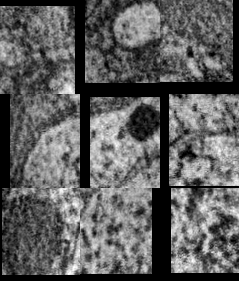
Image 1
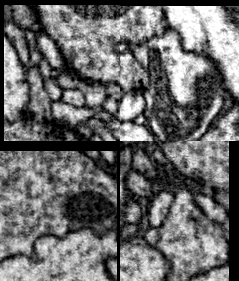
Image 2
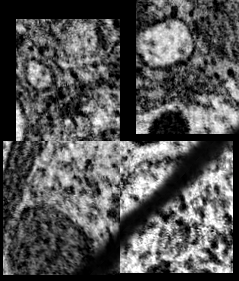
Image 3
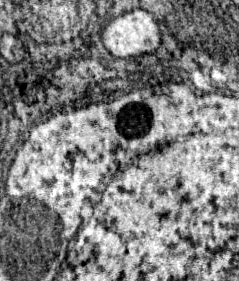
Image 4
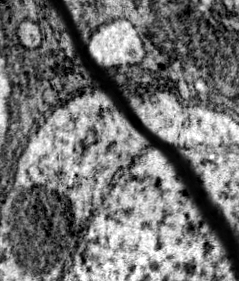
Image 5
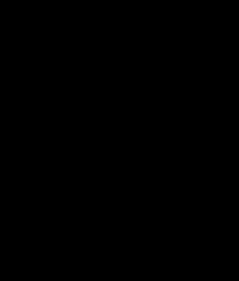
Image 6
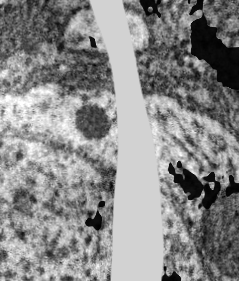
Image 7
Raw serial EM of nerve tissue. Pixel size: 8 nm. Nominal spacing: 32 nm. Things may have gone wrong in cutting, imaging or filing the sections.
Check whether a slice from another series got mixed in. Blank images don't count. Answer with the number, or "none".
2

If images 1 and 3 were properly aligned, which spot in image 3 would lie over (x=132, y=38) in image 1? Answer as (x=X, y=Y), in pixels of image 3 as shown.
(x=162, y=59)

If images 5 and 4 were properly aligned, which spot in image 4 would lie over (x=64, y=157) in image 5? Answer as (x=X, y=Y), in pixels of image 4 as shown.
(x=52, y=167)

